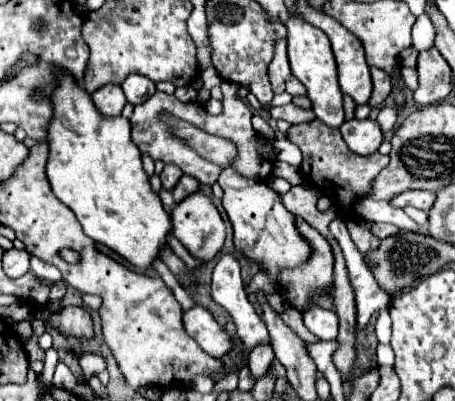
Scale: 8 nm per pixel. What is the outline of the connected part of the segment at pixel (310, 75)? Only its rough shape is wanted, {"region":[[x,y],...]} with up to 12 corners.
{"region":[[292,16],[288,60],[318,120],[344,122],[328,36]]}

